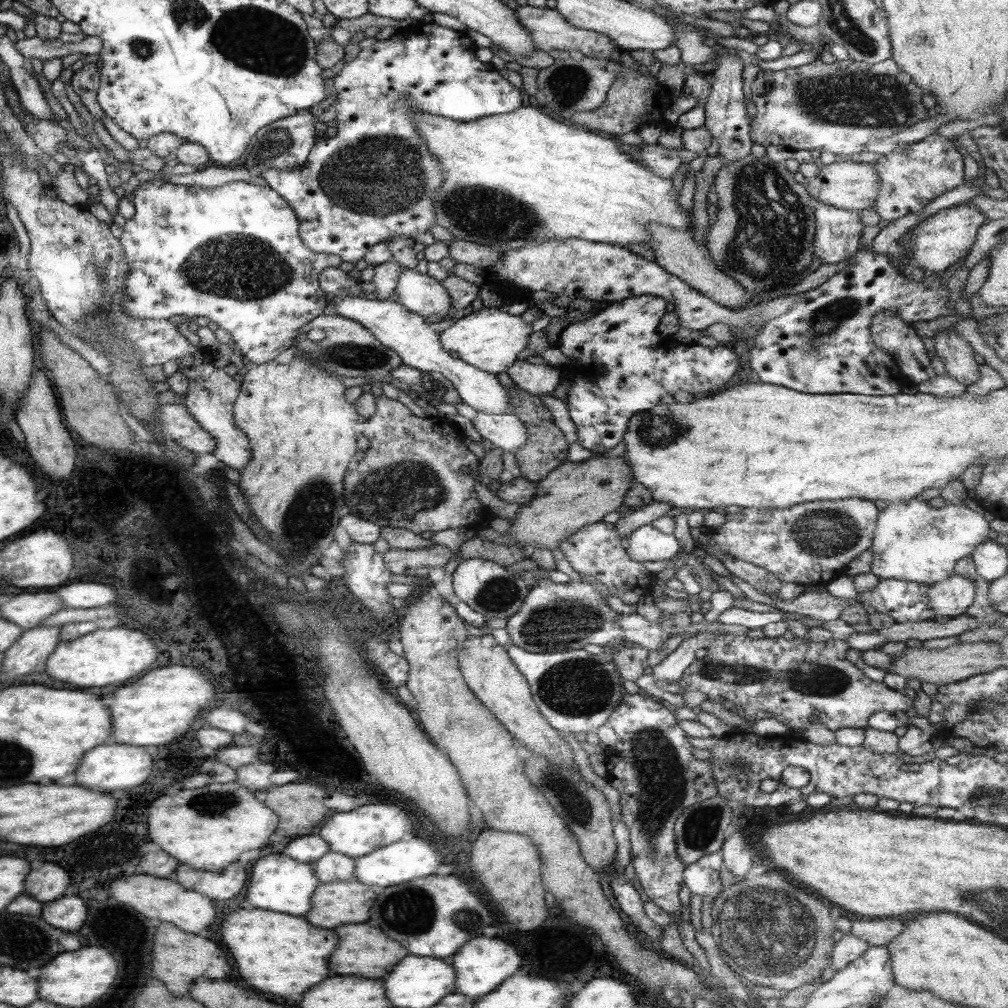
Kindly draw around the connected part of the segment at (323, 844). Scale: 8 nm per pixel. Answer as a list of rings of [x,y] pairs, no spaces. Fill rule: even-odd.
[[[304,835],[288,842],[284,842],[277,848],[278,852],[290,855],[290,858],[297,859],[298,862],[308,863],[309,865],[322,856],[328,854],[330,845],[320,835]]]

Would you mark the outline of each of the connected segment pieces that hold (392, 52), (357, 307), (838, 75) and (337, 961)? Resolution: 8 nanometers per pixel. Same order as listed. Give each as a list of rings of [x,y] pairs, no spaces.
[[[418,22],[410,28],[399,30],[387,39],[381,41],[376,40],[374,44],[361,50],[358,57],[353,59],[350,63],[346,63],[340,73],[334,77],[334,80],[330,79],[329,89],[332,94],[336,94],[335,102],[336,114],[338,114],[336,119],[338,121],[338,132],[334,137],[324,136],[317,140],[315,142],[313,152],[310,153],[308,160],[304,165],[296,169],[282,170],[262,168],[260,176],[254,176],[249,173],[248,169],[231,169],[230,166],[203,166],[199,167],[194,173],[189,174],[175,175],[173,172],[168,172],[169,175],[167,177],[164,173],[159,174],[158,177],[158,173],[152,172],[151,170],[143,170],[142,172],[135,173],[135,176],[141,182],[149,182],[150,180],[162,178],[163,176],[162,179],[167,182],[174,182],[174,184],[184,186],[198,186],[200,188],[216,188],[217,186],[224,186],[224,184],[236,181],[246,181],[256,185],[269,186],[272,190],[281,194],[282,198],[285,198],[286,202],[289,202],[293,206],[293,209],[297,211],[298,218],[301,219],[301,237],[304,239],[305,245],[309,247],[310,250],[313,250],[315,253],[335,254],[342,257],[343,261],[356,263],[358,260],[362,260],[364,255],[368,252],[368,249],[372,248],[375,244],[387,243],[392,238],[398,238],[398,236],[414,239],[421,234],[428,233],[430,226],[437,224],[434,214],[433,200],[435,192],[437,192],[437,190],[442,186],[445,176],[442,172],[441,166],[439,165],[439,160],[431,157],[431,152],[427,149],[426,143],[419,135],[419,130],[415,125],[415,114],[417,114],[417,112],[426,112],[428,114],[434,114],[444,118],[451,118],[452,120],[468,122],[474,119],[496,116],[498,114],[510,114],[511,112],[518,110],[522,104],[524,104],[524,92],[522,89],[510,84],[508,80],[505,80],[502,77],[502,74],[500,74],[500,70],[495,69],[491,63],[481,62],[476,57],[475,52],[477,49],[478,47],[466,32],[446,28],[434,22]]]
[[[336,295],[329,296],[334,300],[330,304],[335,310],[334,314],[344,318],[351,318],[365,326],[378,342],[392,348],[404,365],[430,372],[440,379],[450,380],[459,392],[464,404],[472,406],[478,413],[488,415],[510,414],[511,398],[508,389],[504,388],[497,374],[480,370],[477,366],[460,360],[440,344],[439,332],[435,330],[432,321],[408,310],[399,302],[389,300],[367,300],[361,296]]]
[[[820,58],[813,60],[810,64],[799,66],[798,68],[785,68],[784,70],[761,70],[758,76],[756,76],[754,83],[752,84],[751,101],[755,104],[755,115],[751,119],[751,131],[750,134],[753,138],[753,142],[758,144],[762,143],[762,146],[785,146],[793,151],[795,150],[827,150],[833,152],[837,157],[852,156],[852,154],[860,154],[865,150],[866,145],[871,140],[877,138],[888,138],[893,134],[902,132],[905,128],[911,127],[913,124],[920,122],[926,118],[928,109],[923,105],[923,96],[925,91],[920,89],[918,84],[912,82],[912,78],[909,74],[906,74],[899,66],[898,63],[892,58],[877,63],[860,62],[854,59],[837,60],[835,63],[826,64],[820,60]]]
[[[346,924],[338,926],[336,934],[340,938],[338,948],[330,956],[330,970],[334,974],[344,974],[344,976],[364,976],[364,978],[384,978],[394,970],[394,966],[400,962],[400,958],[408,956],[410,952],[400,946],[396,940],[386,936],[382,930],[370,926],[370,924]]]

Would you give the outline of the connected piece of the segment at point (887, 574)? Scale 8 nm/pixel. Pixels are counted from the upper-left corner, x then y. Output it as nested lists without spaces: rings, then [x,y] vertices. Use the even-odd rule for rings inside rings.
[[[917,498],[888,503],[877,518],[870,548],[873,552],[870,570],[879,579],[933,585],[952,576],[959,559],[970,556],[979,544],[989,539],[989,521],[989,515],[974,512],[961,504],[934,508]]]

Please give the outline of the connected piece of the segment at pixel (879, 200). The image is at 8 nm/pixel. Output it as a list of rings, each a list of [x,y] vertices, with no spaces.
[[[932,133],[920,141],[910,144],[910,151],[906,151],[906,153],[894,150],[882,155],[878,161],[871,163],[879,174],[881,184],[872,207],[876,209],[878,216],[884,220],[898,220],[907,214],[921,212],[929,202],[966,182],[963,157],[962,150],[954,145],[953,140],[941,136],[939,133]]]

